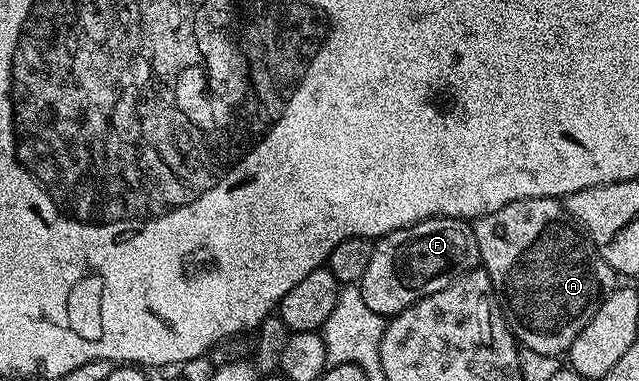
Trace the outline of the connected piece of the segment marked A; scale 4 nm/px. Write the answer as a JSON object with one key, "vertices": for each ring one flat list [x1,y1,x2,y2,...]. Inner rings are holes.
{"vertices":[[525,198,504,204,496,212,473,219,474,235,478,245,481,269,492,280,494,293,502,303,506,318,515,339,525,349,562,356,580,336,584,324,592,320,596,308,616,288,616,275,612,267,600,256,593,238,577,225,557,198]]}

